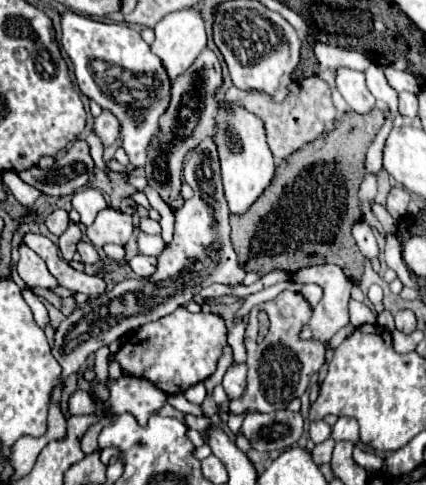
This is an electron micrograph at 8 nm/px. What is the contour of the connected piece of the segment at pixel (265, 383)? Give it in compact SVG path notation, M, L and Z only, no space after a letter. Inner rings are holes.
M291 290L281 292L277 298L255 306L249 314L249 326L245 330L245 346L247 346L247 390L241 400L229 402L231 414L243 412L277 412L287 408L293 398L301 398L309 388L311 378L319 372L325 362L325 346L319 340L301 340L301 328L309 322L313 308L309 302ZM265 310L269 316L269 334L259 344L257 342L257 312Z

